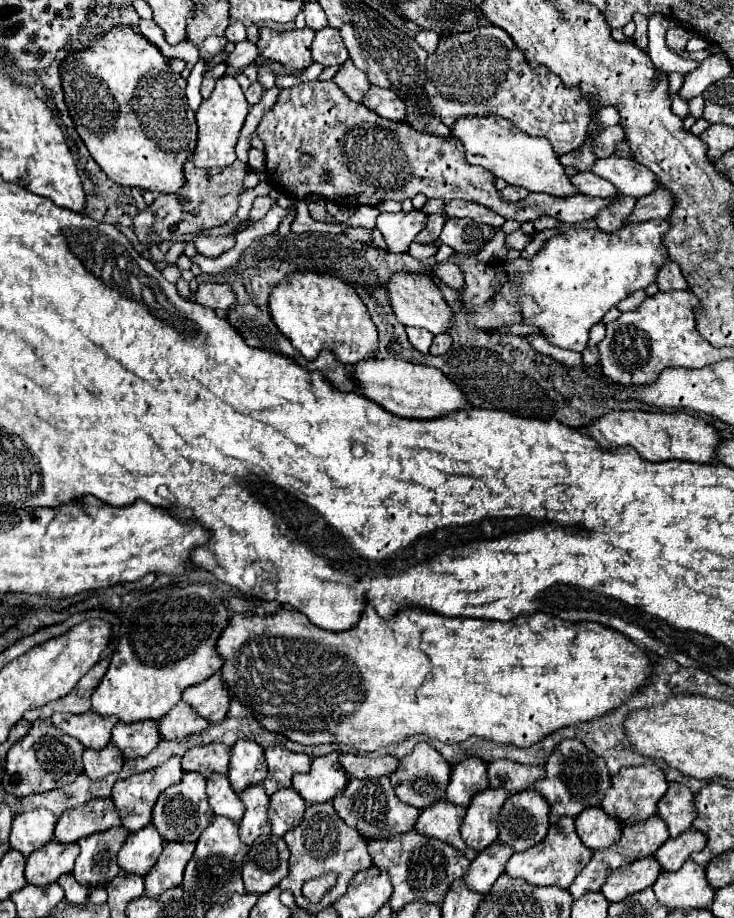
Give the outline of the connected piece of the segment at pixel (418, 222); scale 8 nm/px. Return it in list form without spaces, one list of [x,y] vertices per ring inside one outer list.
[[[398,212],[398,214],[380,214],[376,228],[382,232],[390,252],[408,252],[416,234],[426,228],[428,214],[424,212]]]

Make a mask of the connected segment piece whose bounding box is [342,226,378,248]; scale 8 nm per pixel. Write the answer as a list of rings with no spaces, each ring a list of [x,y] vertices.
[[[348,226],[342,234],[344,234],[348,240],[352,240],[352,242],[360,242],[360,244],[366,244],[366,246],[370,246],[370,248],[378,248],[378,246],[372,242],[372,230]]]

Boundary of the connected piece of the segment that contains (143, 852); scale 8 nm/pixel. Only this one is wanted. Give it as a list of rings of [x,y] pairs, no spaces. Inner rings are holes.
[[[148,824],[144,830],[130,834],[130,838],[124,842],[118,854],[118,866],[126,874],[148,874],[150,868],[156,864],[160,852],[162,852],[162,836],[158,830]]]

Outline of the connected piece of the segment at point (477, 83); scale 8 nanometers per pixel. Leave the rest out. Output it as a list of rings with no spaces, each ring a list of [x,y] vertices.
[[[480,26],[440,40],[438,50],[428,56],[428,82],[424,90],[432,98],[432,110],[436,110],[436,114],[440,114],[440,118],[444,118],[444,122],[450,126],[456,122],[456,118],[470,114],[502,116],[512,120],[530,136],[548,138],[558,156],[576,150],[584,142],[586,128],[590,124],[590,106],[584,102],[584,98],[580,98],[580,92],[564,88],[560,78],[554,78],[554,74],[548,74],[548,70],[532,70],[524,60],[518,62],[518,50],[512,38],[494,26]]]

